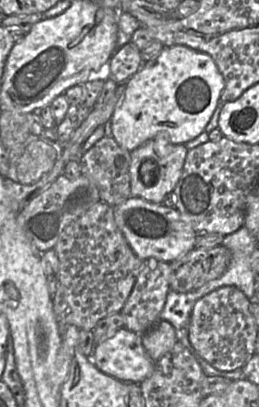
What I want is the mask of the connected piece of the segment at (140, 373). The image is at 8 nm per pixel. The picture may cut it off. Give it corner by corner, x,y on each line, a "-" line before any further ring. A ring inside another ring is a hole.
125,327
97,344
92,359
103,373
123,382
140,384
154,369
154,362
142,344
142,334

